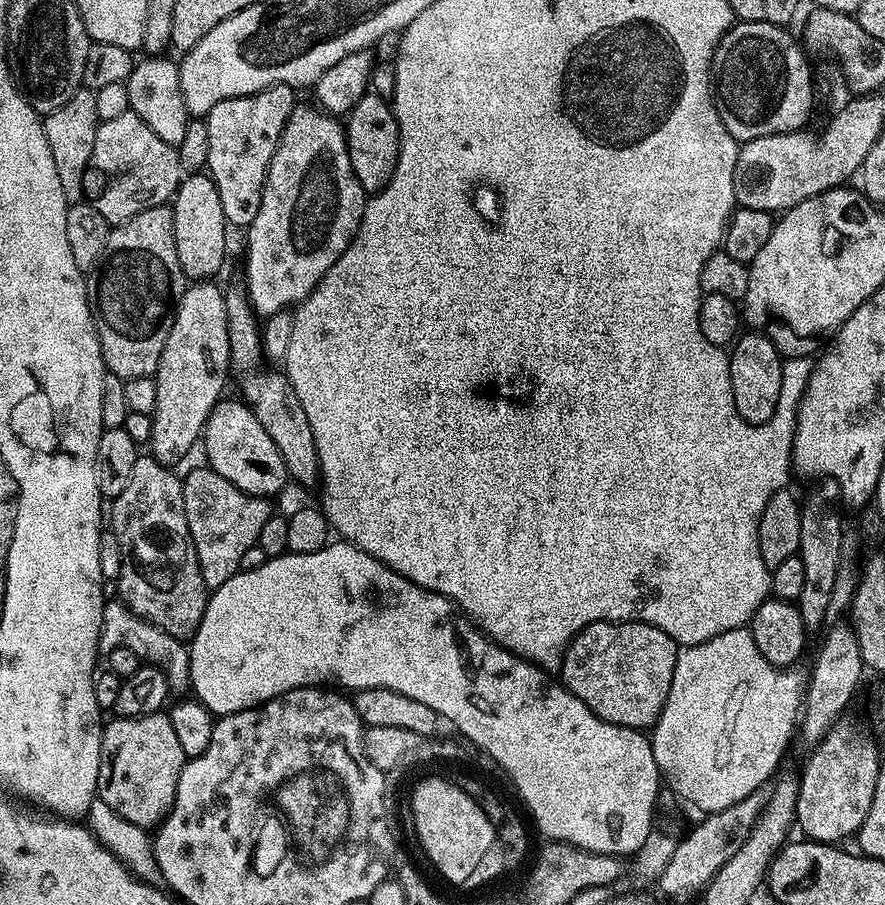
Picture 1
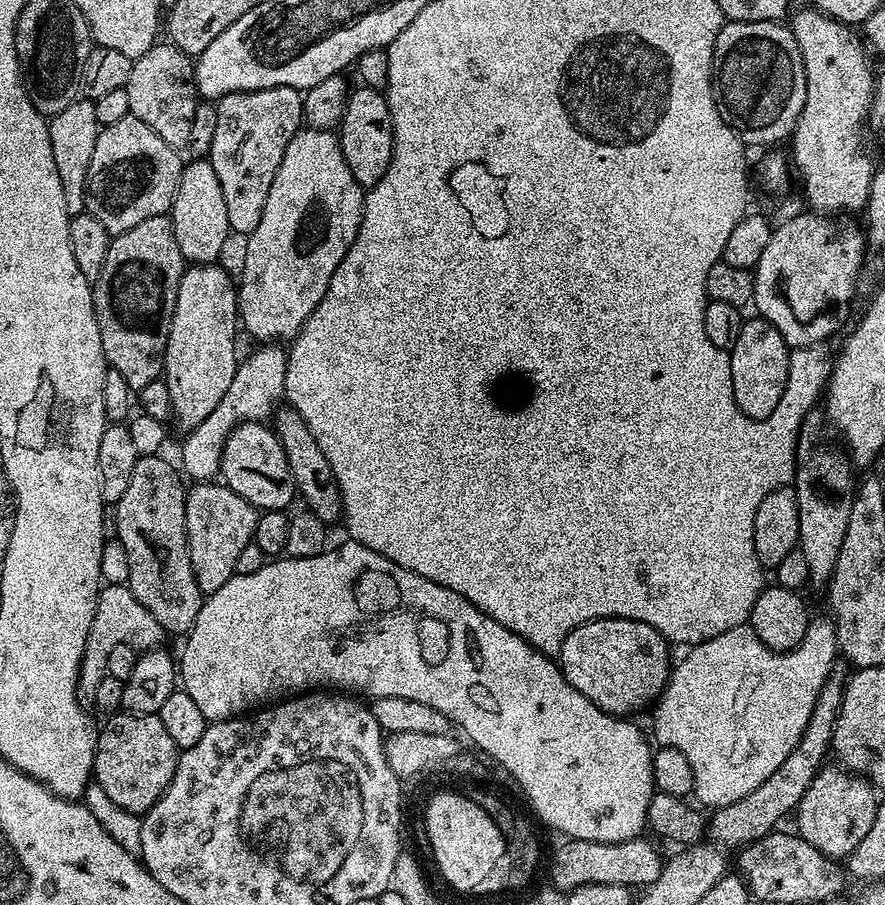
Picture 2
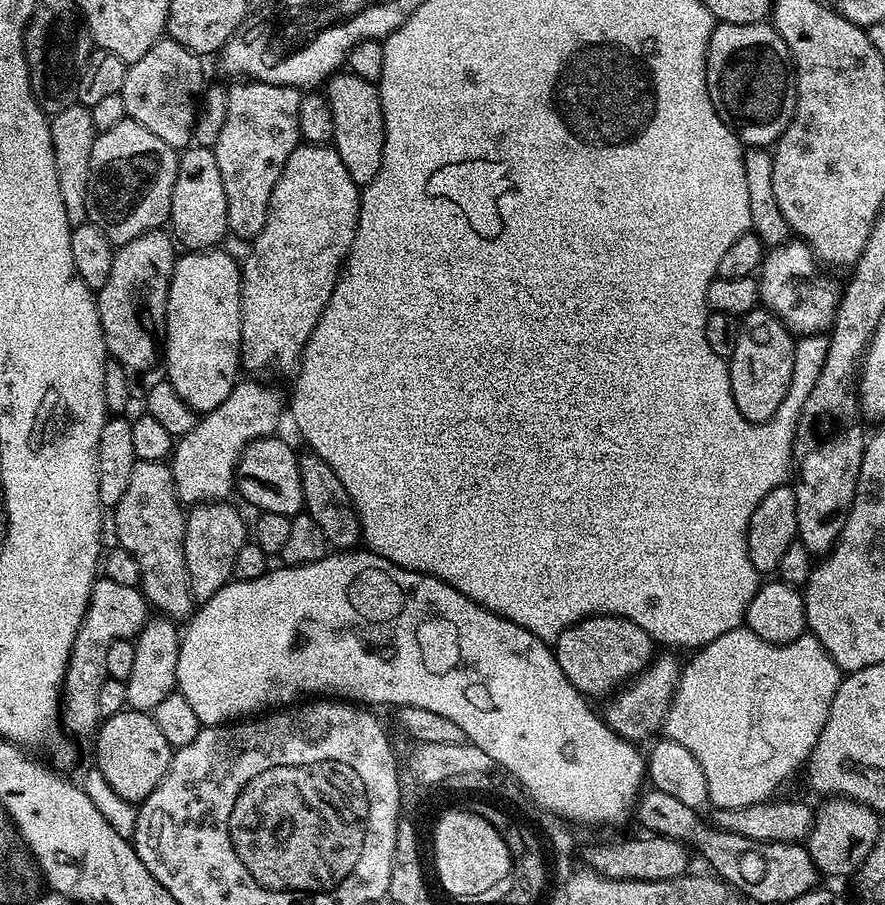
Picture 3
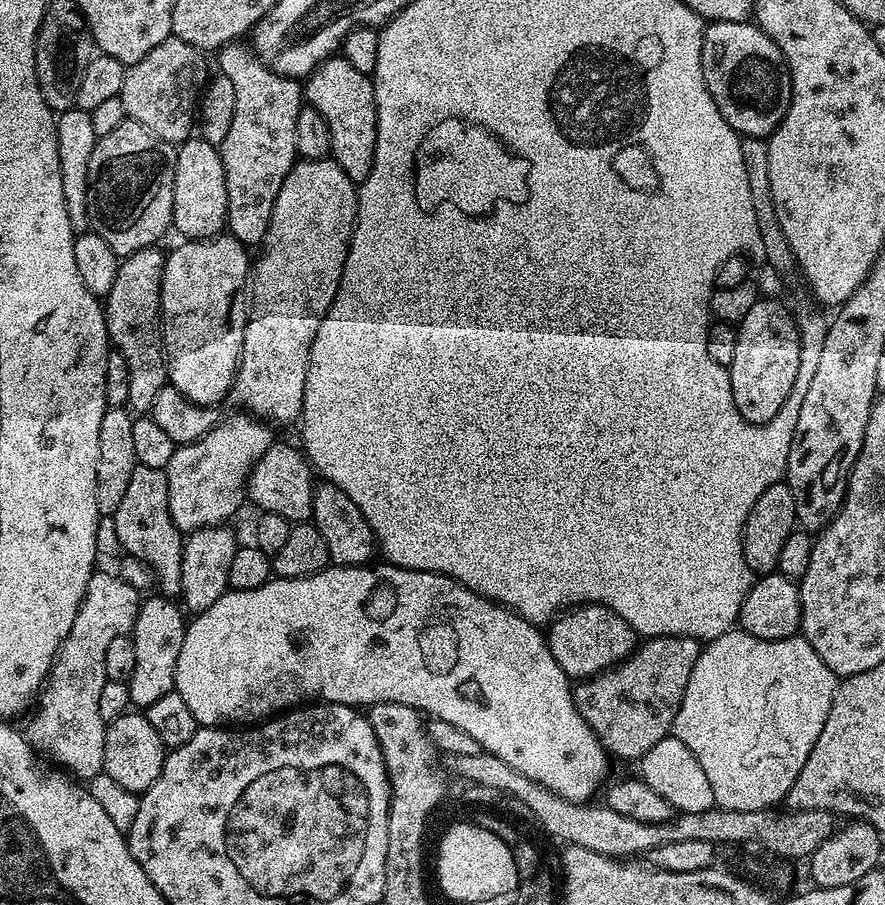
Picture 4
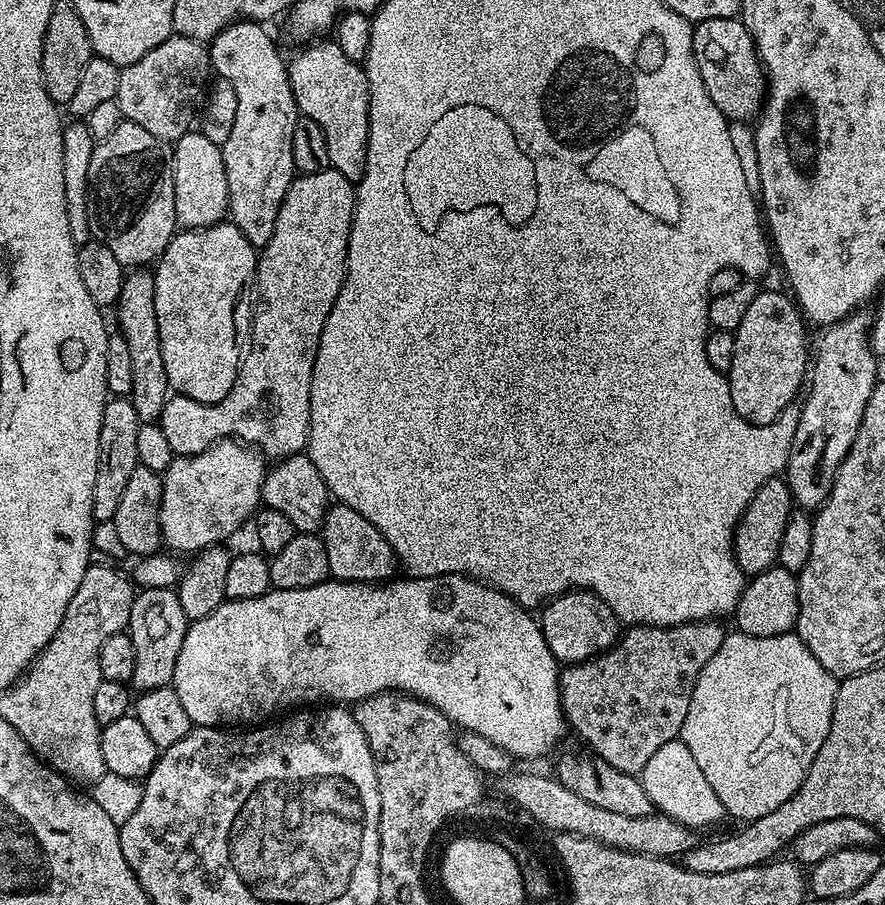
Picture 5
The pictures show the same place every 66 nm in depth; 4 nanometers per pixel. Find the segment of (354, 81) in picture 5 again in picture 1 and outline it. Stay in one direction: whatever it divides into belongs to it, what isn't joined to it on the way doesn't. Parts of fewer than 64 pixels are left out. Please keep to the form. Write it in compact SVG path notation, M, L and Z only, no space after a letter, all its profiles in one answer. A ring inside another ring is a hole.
M365 94L360 97L346 116L348 154L354 174L364 187L365 193L381 192L391 182L400 153L400 128L396 124L396 113L380 96Z

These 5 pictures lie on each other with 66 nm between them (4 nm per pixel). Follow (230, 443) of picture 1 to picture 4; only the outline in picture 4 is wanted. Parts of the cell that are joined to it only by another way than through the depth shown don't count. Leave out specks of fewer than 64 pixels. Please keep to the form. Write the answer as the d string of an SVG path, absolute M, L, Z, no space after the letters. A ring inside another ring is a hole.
M274 442L262 454L252 472L248 475L246 496L257 504L260 512L282 514L289 522L304 522L312 514L312 489L314 487L314 469L305 453L292 444Z

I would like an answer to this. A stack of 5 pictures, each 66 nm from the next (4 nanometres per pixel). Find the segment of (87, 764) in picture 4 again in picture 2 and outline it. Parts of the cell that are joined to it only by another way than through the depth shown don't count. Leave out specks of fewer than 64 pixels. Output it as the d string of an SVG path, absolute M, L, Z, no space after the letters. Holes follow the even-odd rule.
M104 584L96 603L90 634L86 638L84 656L80 659L79 691L88 698L94 694L98 682L106 674L106 654L114 646L125 644L137 650L151 650L157 647L161 643L160 639L165 639L165 636L165 630L158 618L134 598L127 584Z

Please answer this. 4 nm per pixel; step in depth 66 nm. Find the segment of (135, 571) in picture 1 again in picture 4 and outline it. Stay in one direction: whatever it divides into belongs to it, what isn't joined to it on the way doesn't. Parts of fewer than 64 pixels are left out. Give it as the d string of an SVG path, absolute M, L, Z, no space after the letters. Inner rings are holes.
M137 464L130 478L130 486L126 486L126 494L122 494L122 502L118 502L110 520L116 527L117 542L125 548L123 551L148 564L163 595L179 597L185 537L174 526L174 518L170 518L167 471Z

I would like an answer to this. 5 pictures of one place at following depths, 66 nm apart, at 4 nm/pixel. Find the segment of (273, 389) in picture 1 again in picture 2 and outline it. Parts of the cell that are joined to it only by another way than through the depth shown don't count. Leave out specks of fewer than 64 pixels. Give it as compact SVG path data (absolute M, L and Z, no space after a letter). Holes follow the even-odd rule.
M291 406L277 407L274 413L274 431L280 439L282 450L286 452L286 462L290 466L292 481L296 484L299 499L304 499L303 507L312 512L325 526L341 519L344 503L340 497L340 491L336 485L334 474L330 470L330 462L326 462L326 454L314 442L314 434L310 434L310 426Z

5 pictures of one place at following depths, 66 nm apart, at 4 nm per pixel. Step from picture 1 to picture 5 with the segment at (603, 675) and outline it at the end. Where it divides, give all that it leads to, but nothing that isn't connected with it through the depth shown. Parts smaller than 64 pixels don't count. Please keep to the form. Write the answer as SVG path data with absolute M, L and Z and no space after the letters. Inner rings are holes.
M587 590L564 592L547 601L539 609L538 619L540 629L544 631L546 646L550 646L554 658L564 666L580 664L611 648L622 635L622 625L614 610L610 610L610 606L606 606L598 594Z

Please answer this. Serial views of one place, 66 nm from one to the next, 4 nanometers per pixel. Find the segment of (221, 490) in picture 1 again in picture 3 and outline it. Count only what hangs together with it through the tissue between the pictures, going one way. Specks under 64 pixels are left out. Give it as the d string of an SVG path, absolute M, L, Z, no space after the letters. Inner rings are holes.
M209 502L197 504L187 513L184 521L184 557L186 558L186 570L190 574L190 586L192 595L197 601L209 600L222 586L233 579L234 558L238 558L238 550L249 543L250 528L240 517L240 512L236 508L231 508L228 502Z

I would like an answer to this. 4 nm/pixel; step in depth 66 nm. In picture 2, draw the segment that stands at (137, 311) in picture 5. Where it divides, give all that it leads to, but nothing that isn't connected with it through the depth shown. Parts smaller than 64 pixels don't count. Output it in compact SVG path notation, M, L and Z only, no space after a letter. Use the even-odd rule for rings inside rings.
M167 215L146 218L134 230L109 239L102 274L92 284L92 305L107 367L118 370L133 390L161 379L163 355L185 267L185 258L178 250L178 242L174 242L172 221Z

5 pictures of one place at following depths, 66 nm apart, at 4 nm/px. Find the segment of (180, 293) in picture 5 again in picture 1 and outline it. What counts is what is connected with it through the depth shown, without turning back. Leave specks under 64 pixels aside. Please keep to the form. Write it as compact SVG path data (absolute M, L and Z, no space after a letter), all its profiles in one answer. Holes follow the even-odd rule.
M196 282L192 288L183 289L178 300L178 307L172 317L172 329L166 338L160 364L156 367L156 405L150 413L152 418L151 455L165 466L176 466L176 463L191 450L197 447L201 439L204 423L208 415L221 399L220 391L224 388L224 379L229 379L228 362L228 315L225 314L224 292L215 288L212 282Z

